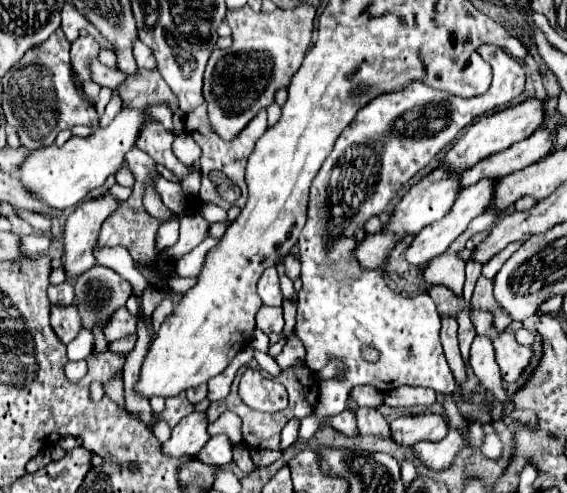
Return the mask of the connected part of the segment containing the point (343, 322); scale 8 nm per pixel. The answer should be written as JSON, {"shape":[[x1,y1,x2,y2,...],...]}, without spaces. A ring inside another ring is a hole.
{"shape":[[480,46,476,52,494,70,494,80,486,94,460,98,414,80,402,92,370,100,360,108,356,120,344,128,312,182,308,222,298,240,302,288,298,292,294,334,306,346,310,368,324,368,328,356,340,356,348,364,348,380,320,382,320,404,312,416,300,422,296,444,310,442,328,418,344,412,348,392,356,384,370,384,380,392,390,392,402,384,426,386,440,394,458,392,442,352,438,336,440,316,432,298,426,292,412,298,392,292,382,278,382,270,364,270,356,264,354,248,366,236,362,224,384,212,402,184,422,170,440,148,450,144,470,120,508,104,524,92,526,74,514,56,498,46],[364,344,380,350,376,364,360,356]]}

